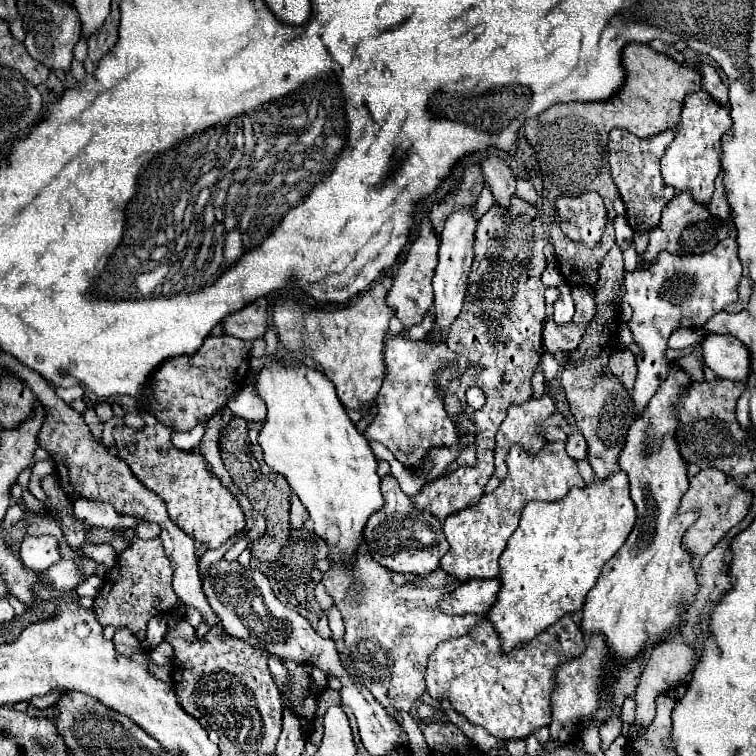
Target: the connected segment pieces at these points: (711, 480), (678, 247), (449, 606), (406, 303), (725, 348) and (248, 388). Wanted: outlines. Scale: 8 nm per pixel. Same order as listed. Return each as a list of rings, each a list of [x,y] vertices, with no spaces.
[[[716,468],[700,470],[694,478],[690,478],[690,488],[680,502],[680,512],[700,510],[700,518],[688,528],[684,536],[686,550],[690,550],[694,556],[708,554],[722,540],[722,536],[748,514],[750,500],[752,500],[752,492],[744,490],[732,476]]]
[[[680,192],[674,196],[674,200],[670,200],[670,204],[664,208],[662,212],[662,220],[656,228],[650,230],[650,244],[642,256],[642,260],[646,264],[650,264],[652,260],[656,260],[658,252],[668,250],[668,252],[676,252],[676,254],[702,254],[712,250],[720,240],[730,236],[732,230],[732,216],[728,218],[728,222],[720,222],[718,218],[714,218],[708,210],[708,206],[692,200],[690,192]]]
[[[468,580],[452,590],[444,600],[442,608],[448,614],[478,614],[484,616],[498,600],[500,580]]]
[[[428,216],[422,218],[420,224],[420,232],[416,236],[416,240],[412,242],[406,260],[400,264],[396,276],[394,276],[394,284],[386,296],[386,304],[394,308],[394,316],[404,324],[404,328],[410,328],[418,322],[422,322],[424,314],[428,312],[428,308],[434,302],[432,296],[432,276],[434,276],[434,268],[438,264],[438,246],[440,246],[440,236],[436,234],[432,222]]]
[[[710,334],[702,342],[702,354],[708,368],[720,378],[748,380],[750,376],[750,352],[730,334]]]
[[[246,384],[244,388],[236,390],[226,404],[234,416],[244,418],[246,422],[264,422],[266,418],[266,406],[264,402],[254,394],[252,384]]]

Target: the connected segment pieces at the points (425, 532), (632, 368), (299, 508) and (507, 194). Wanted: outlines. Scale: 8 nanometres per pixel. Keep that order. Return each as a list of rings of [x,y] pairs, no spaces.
[[[392,476],[382,478],[382,496],[384,506],[370,516],[364,528],[364,542],[370,548],[370,556],[392,572],[414,576],[426,576],[434,572],[438,568],[440,558],[448,550],[448,542],[442,532],[442,522],[432,516],[432,512],[416,508]]]
[[[618,348],[610,356],[608,368],[610,368],[612,374],[616,374],[622,380],[622,384],[628,390],[632,390],[634,380],[636,380],[636,374],[638,374],[638,368],[636,368],[636,356],[628,348]]]
[[[292,492],[292,498],[290,498],[290,524],[292,524],[292,528],[302,528],[306,520],[308,520],[308,510],[300,502],[300,498]]]
[[[488,156],[482,160],[482,174],[494,194],[494,200],[500,206],[508,206],[510,198],[514,194],[516,188],[516,178],[514,172],[508,164],[506,158],[498,158],[498,156]]]

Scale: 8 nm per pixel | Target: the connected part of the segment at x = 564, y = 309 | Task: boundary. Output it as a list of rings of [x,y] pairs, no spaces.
[[[562,282],[560,286],[560,298],[554,302],[554,322],[556,324],[568,324],[574,316],[574,302],[570,296],[570,286],[566,282]]]

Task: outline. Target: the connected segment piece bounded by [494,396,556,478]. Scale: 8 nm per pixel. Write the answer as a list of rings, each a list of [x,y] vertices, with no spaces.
[[[550,396],[530,398],[524,404],[508,408],[508,416],[496,434],[496,476],[506,476],[506,456],[512,444],[522,444],[526,452],[538,452],[544,448],[546,438],[540,434],[540,428],[554,414],[556,402]]]

